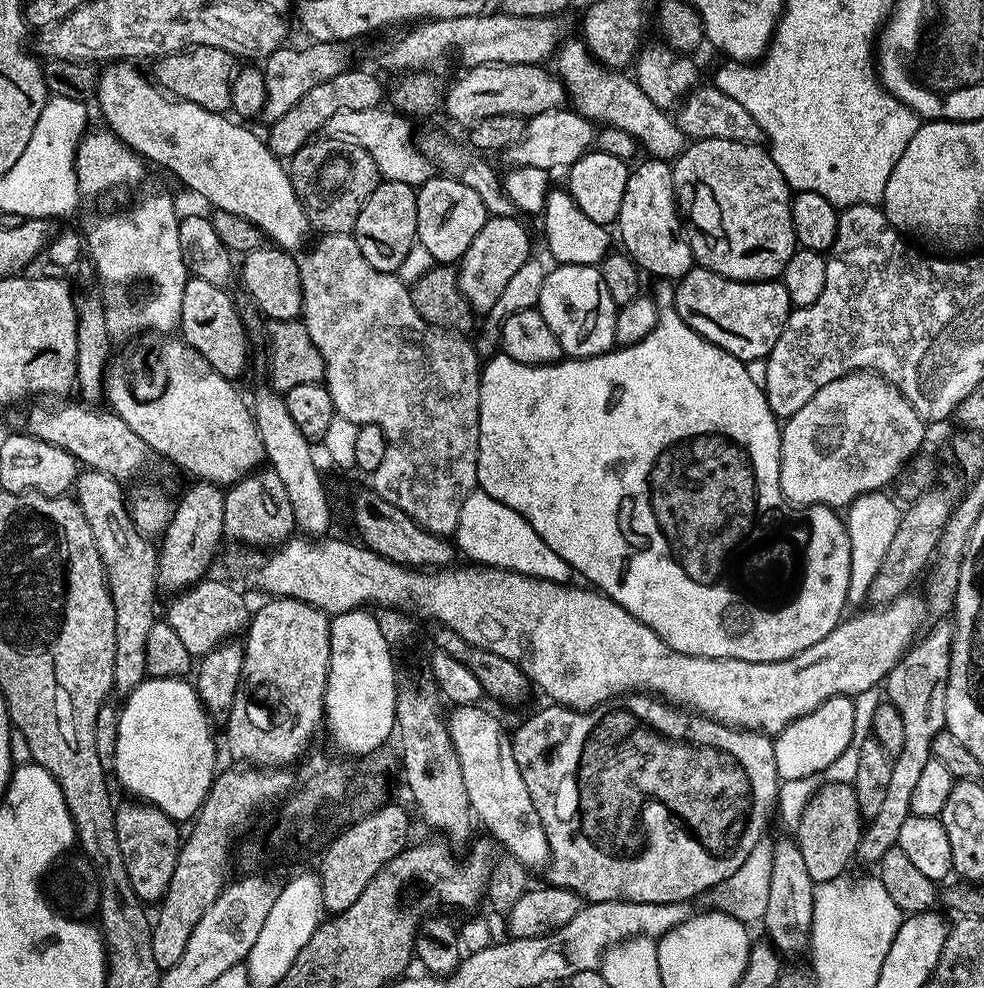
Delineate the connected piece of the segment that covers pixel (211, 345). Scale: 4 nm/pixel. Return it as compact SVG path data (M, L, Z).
M189 278L182 290L182 318L178 332L184 343L202 354L214 371L229 378L237 378L248 364L248 338L244 334L240 312L228 293L227 287L219 288L210 282Z

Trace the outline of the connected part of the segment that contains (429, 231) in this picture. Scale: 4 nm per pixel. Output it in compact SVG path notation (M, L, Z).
M434 174L426 183L416 188L416 205L418 243L430 252L436 262L447 265L459 261L490 215L475 190L470 190L470 186L453 176L443 174Z

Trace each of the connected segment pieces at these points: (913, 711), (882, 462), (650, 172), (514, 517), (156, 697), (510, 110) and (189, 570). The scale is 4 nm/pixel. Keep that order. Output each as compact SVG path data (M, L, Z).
M938 622L928 634L913 643L912 647L905 652L904 657L898 661L887 674L886 685L888 684L887 703L892 704L898 714L902 714L902 722L906 725L906 743L898 755L892 757L892 769L890 770L890 783L886 790L884 804L881 807L878 818L867 823L867 826L860 833L860 844L856 848L855 859L861 860L864 864L875 865L888 850L896 847L898 830L902 830L902 822L912 815L910 810L910 797L912 797L918 777L926 767L926 762L932 759L932 743L938 734L945 731L944 719L946 718L946 686L950 678L950 654L952 653L952 630L953 625L948 622Z
M852 372L850 375L844 375L834 382L827 383L826 386L822 386L801 410L796 411L783 423L781 427L779 466L779 484L782 486L782 492L790 504L800 508L812 507L813 504L846 508L864 493L877 492L889 487L898 478L908 462L923 449L921 446L926 438L926 428L928 428L927 423L910 406L907 398L887 380L873 372Z
M648 158L645 161L628 173L618 221L618 240L624 243L621 244L623 251L631 256L641 273L661 276L659 279L664 282L676 282L693 268L694 257L682 231L676 187L672 185L672 169L662 160Z
M479 490L471 492L466 502L462 502L454 544L463 555L465 552L472 559L469 561L480 566L504 568L508 572L532 576L535 580L549 580L555 584L567 584L574 576L571 566L558 558L558 554L554 554L554 550L550 550L542 538L538 538L538 530L534 530L534 526L530 526L522 514Z
M146 678L134 691L127 693L125 700L128 701L125 702L124 708L122 704L122 707L119 709L120 721L118 722L116 767L114 769L115 783L117 780L117 782L132 795L129 797L139 797L141 801L154 805L158 810L165 812L171 820L177 822L185 822L184 820L191 821L203 806L204 799L208 796L209 790L212 789L212 781L215 780L218 775L218 767L216 768L216 740L212 737L214 724L208 715L208 710L202 706L202 702L198 698L195 687L184 678Z
M483 64L477 68L467 69L456 80L456 84L447 85L442 96L443 111L448 111L448 116L452 120L457 120L463 126L471 126L482 118L494 118L494 114L514 114L531 118L543 112L552 112L555 108L561 107L565 103L566 93L559 83L551 75L544 73L543 67L535 64Z
M196 480L175 501L168 529L164 531L158 544L158 574L157 585L164 588L168 594L179 594L186 588L205 579L209 575L208 567L212 564L212 555L216 552L220 540L225 539L224 505L225 489L209 480Z

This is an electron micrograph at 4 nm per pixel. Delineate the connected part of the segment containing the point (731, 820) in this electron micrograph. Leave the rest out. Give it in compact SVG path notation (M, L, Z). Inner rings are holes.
M625 694L617 696L611 700L607 700L605 704L600 704L597 708L587 710L577 710L575 708L566 708L563 706L548 706L552 708L544 708L537 716L532 716L517 732L511 733L512 749L514 750L514 762L518 762L518 770L522 770L522 782L526 782L526 790L530 790L530 798L534 802L534 810L538 810L538 818L542 822L542 826L546 830L546 838L548 839L548 855L550 863L547 865L546 873L553 885L557 888L565 888L566 890L574 890L585 901L595 902L598 900L625 900L626 902L650 902L651 904L669 904L670 902L695 901L695 896L711 893L713 888L726 878L730 878L730 874L734 874L734 870L738 870L738 866L742 866L742 862L746 862L750 850L754 850L754 846L758 846L765 839L764 831L768 828L768 819L772 816L772 811L776 808L776 791L782 787L782 781L776 763L774 762L774 746L772 745L773 737L763 732L749 732L743 728L734 728L730 724L720 724L716 720L710 719L708 716L699 715L691 710L685 710L679 706L673 706L651 694ZM628 740L632 740L632 756L636 761L628 764Z

